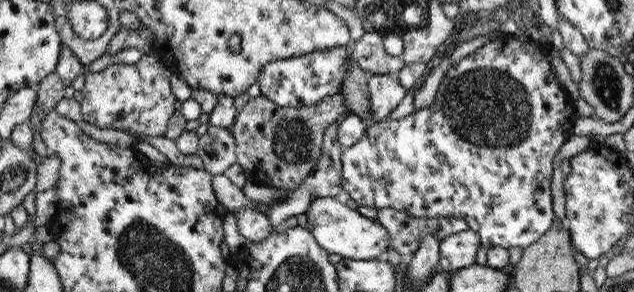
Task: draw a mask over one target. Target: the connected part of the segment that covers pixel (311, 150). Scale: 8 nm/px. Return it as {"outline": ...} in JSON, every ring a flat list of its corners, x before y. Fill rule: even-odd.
{"outline":[[342,93,325,97,319,104,289,108,278,106,263,95,250,98,231,125,237,163,244,169,246,181,258,186,273,186,292,191,316,169,323,155,323,139,329,125,339,122,349,109]]}

